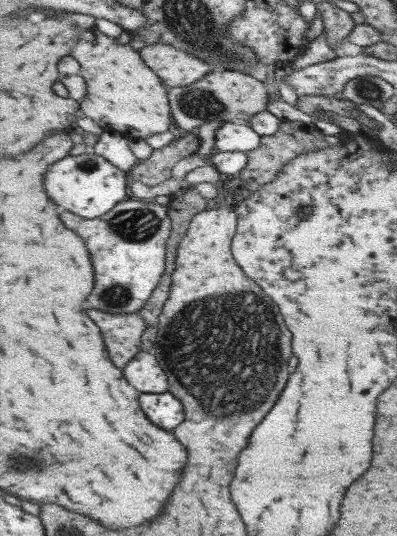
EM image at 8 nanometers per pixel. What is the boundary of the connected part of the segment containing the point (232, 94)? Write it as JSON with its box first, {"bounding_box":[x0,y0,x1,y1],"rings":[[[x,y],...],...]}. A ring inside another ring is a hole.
{"bounding_box":[168,71,270,132],"rings":[[[212,71],[197,83],[168,89],[174,122],[186,132],[195,132],[202,124],[208,124],[208,122],[236,123],[243,120],[248,122],[258,112],[266,110],[270,100],[270,94],[262,81],[242,71]]]}

